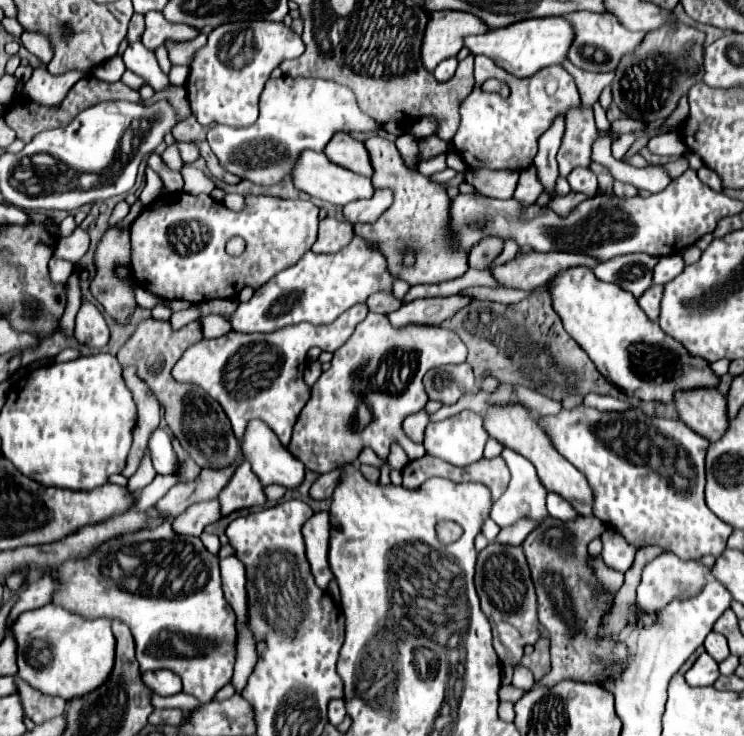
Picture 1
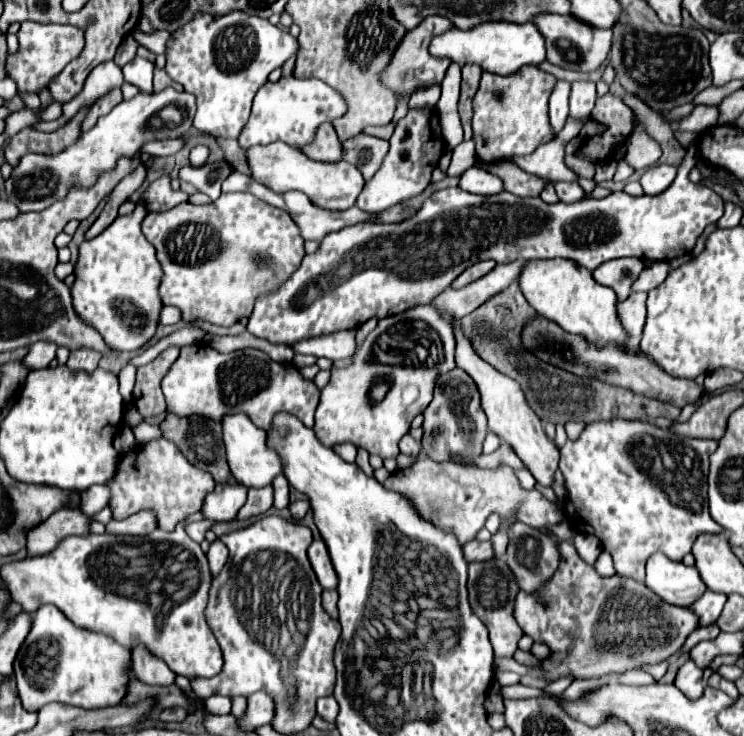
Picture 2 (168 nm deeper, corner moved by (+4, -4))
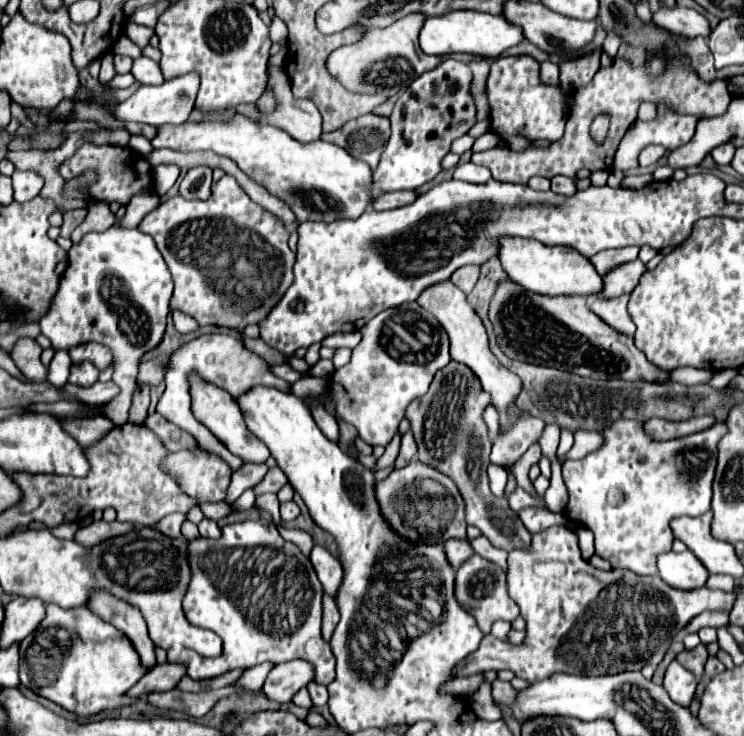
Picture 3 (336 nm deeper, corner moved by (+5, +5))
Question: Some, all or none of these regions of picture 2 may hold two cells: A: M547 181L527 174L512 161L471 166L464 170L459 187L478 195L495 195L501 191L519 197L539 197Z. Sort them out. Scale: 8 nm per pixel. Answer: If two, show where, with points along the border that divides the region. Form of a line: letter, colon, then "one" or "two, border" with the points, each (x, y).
A: two, border (475, 165), (482, 166), (493, 173), (502, 182), (505, 190)

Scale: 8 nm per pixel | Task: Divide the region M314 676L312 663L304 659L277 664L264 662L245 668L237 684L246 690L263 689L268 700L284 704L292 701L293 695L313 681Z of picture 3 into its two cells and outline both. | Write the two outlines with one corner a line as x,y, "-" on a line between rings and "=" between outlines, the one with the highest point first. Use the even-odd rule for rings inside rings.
304,659
277,663
267,675
266,682
261,689
268,700
284,704
292,701
293,695
313,681
314,676
312,663
=
264,662
256,666
245,668
237,684
246,690
261,689
266,682
267,675
270,674
273,667
275,667
274,663

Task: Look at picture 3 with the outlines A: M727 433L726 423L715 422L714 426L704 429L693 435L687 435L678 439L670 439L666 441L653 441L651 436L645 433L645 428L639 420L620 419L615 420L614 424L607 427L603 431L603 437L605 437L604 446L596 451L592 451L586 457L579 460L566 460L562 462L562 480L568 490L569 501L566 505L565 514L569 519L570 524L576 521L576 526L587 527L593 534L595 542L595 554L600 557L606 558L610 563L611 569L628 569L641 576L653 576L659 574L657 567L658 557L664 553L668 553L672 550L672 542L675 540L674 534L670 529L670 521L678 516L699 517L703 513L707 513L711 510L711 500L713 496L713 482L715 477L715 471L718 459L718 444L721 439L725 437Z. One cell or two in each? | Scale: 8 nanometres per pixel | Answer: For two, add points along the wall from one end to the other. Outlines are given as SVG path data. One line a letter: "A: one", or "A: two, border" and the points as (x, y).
A: one

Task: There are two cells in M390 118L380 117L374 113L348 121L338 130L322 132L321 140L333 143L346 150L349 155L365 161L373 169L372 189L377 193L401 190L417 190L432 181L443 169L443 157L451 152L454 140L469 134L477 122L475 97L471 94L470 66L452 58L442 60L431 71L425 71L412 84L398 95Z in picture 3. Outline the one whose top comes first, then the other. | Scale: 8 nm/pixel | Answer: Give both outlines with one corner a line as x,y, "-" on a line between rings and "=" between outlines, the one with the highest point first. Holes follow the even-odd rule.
452,58
442,60
431,71
425,71
412,84
398,95
392,115
390,115
391,134
382,153
377,168
373,169
372,189
377,193
401,190
417,190
432,181
443,169
443,157
451,152
454,140
469,134
477,122
477,107
475,97
471,94
470,66
=
369,113
348,121
338,130
322,132
321,140
342,147
349,155
365,161
370,168
375,169
388,144
390,134
390,119

